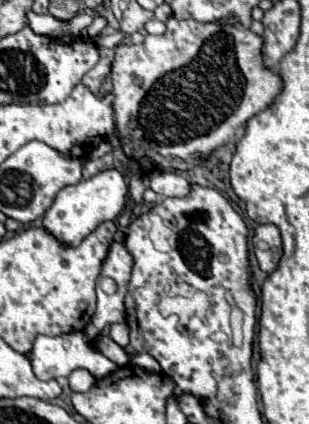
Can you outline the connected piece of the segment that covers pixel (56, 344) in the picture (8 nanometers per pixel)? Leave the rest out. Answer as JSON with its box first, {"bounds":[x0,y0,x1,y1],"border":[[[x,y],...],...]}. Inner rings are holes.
{"bounds":[26,331,118,381],"border":[[[74,331],[74,333],[66,333],[66,335],[58,335],[58,337],[48,337],[48,335],[38,335],[34,339],[32,349],[26,353],[26,359],[30,361],[34,375],[42,381],[48,379],[58,379],[58,377],[68,377],[74,369],[86,369],[90,371],[96,379],[106,377],[108,373],[116,371],[118,365],[112,363],[108,357],[104,357],[100,351],[96,351],[88,339],[84,337],[84,333]]]}

